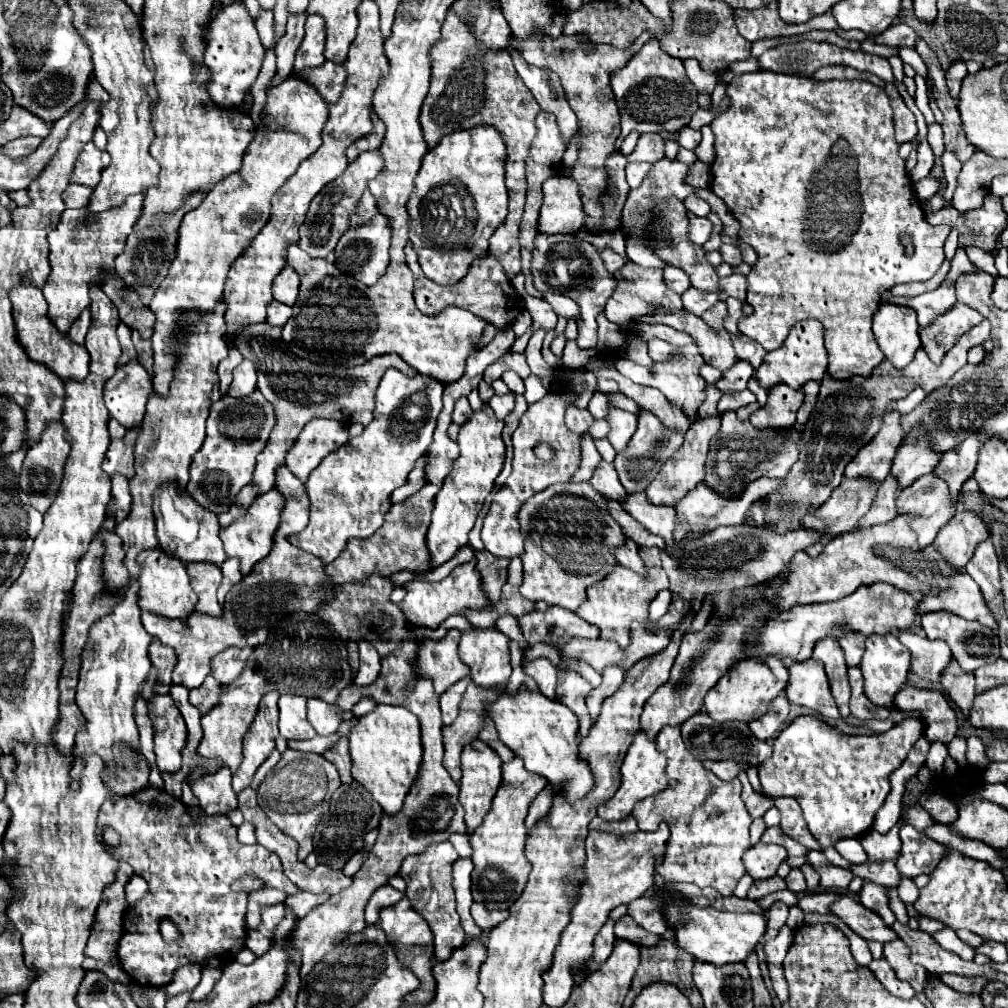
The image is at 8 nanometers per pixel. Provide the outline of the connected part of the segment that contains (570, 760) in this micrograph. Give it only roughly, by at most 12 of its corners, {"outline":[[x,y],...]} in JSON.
{"outline":[[530,690],[486,710],[526,770],[568,802],[592,790],[578,718]]}

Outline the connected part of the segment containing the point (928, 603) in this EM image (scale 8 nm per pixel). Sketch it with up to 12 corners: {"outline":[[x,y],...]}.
{"outline":[[966,572],[926,594],[920,614],[946,610],[998,630],[980,588]]}

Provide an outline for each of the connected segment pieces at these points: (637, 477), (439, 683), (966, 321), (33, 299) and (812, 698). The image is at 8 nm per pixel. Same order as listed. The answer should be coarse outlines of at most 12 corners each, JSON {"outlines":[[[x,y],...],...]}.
{"outlines":[[[650,412],[614,466],[628,494],[644,492],[666,456],[664,426]],[[460,632],[420,640],[416,670],[446,692],[470,670],[458,658]],[[962,302],[920,328],[932,362],[980,320]],[[38,288],[10,292],[18,342],[62,380],[84,380],[90,356],[48,322]],[[796,662],[786,696],[840,718],[822,662]]]}

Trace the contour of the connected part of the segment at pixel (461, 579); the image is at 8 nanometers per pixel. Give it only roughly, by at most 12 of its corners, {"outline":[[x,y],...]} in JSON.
{"outline":[[474,560],[444,580],[404,584],[406,618],[436,630],[448,616],[484,610]]}

